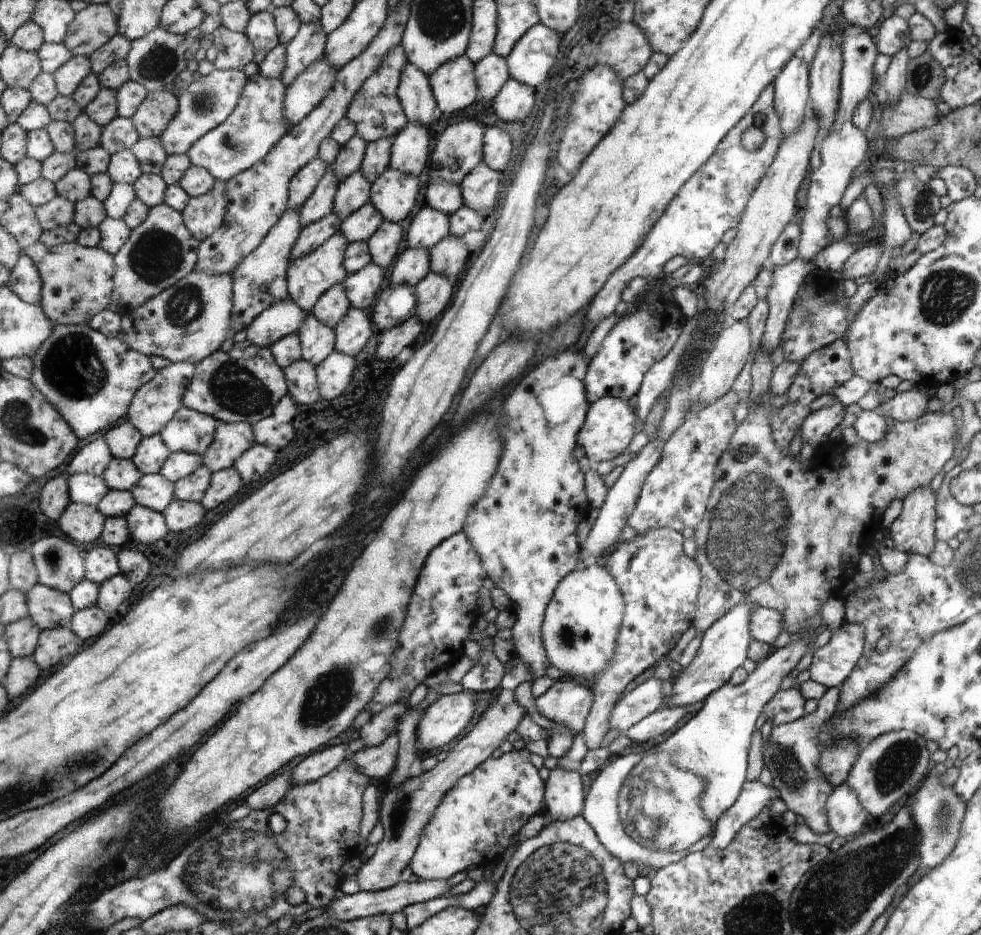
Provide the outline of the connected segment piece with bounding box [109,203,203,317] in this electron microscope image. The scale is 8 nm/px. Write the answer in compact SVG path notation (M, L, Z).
M166 203L151 209L144 224L133 229L129 243L115 255L117 276L110 310L125 317L167 288L180 283L197 270L202 243L190 232L183 212Z

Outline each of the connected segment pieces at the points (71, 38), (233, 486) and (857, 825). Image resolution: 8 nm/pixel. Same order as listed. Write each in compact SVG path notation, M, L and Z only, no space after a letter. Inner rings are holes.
M91 4L86 10L77 13L70 25L65 43L75 54L91 57L106 46L120 33L119 18L106 4Z
M236 466L213 473L212 486L202 503L205 504L207 510L214 510L222 506L224 502L232 500L244 488L244 485L246 485L244 477Z
M847 782L834 786L828 800L829 824L836 834L851 839L864 830L867 812Z

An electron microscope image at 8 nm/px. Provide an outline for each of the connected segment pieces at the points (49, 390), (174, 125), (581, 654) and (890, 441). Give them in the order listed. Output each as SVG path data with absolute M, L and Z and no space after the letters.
M55 325L54 332L52 336L46 340L42 345L42 348L37 352L37 355L34 359L35 369L33 372L33 377L31 378L34 381L34 384L37 384L37 387L41 389L43 393L53 402L54 406L66 417L66 420L69 420L70 426L74 429L74 432L77 432L77 435L86 440L94 434L103 434L107 430L111 429L115 425L118 425L118 422L122 418L128 418L129 412L131 409L131 404L136 398L138 391L145 385L148 384L153 378L156 378L156 375L159 371L154 368L152 364L152 358L141 353L139 350L132 348L126 341L123 341L120 337L109 337L106 336L103 332L100 332L98 329L92 328L90 325Z
M215 68L209 75L201 76L188 87L177 90L181 102L180 111L162 136L169 154L190 152L194 144L204 135L224 124L237 110L247 82L248 76L245 70Z
M594 560L586 566L579 566L569 572L558 584L553 600L548 604L545 623L541 626L543 647L547 652L551 666L566 672L565 678L596 682L596 678L612 663L616 635L624 612L624 599L615 580L606 567L599 566Z
M787 392L782 393L774 400L767 398L757 406L751 400L747 400L748 415L741 423L738 423L738 428L734 429L728 446L722 451L716 463L716 468L714 469L715 483L707 500L706 512L701 518L701 522L693 528L693 539L696 543L694 560L699 564L703 576L701 580L701 594L697 602L697 620L694 623L697 634L700 633L704 636L705 632L728 611L739 604L750 603L751 601L758 606L781 612L781 620L784 621L785 631L791 635L798 631L803 631L812 623L815 626L822 624L820 612L824 604L834 597L846 599L846 590L850 588L850 584L854 584L854 580L858 580L858 572L862 572L862 556L866 556L866 549L870 548L870 544L872 544L876 528L880 528L878 520L882 518L882 514L888 508L888 504L892 500L896 500L896 498L903 500L906 494L917 486L930 484L936 473L940 472L944 464L952 458L953 450L957 444L959 430L956 428L954 417L950 413L943 413L942 411L926 412L915 421L899 421L886 417L886 430L880 442L871 443L858 439L853 444L848 444L843 441L845 445L840 464L834 463L826 468L824 465L816 463L814 456L807 461L800 461L798 455L796 457L790 455L789 448L780 448L775 443L770 426L773 414L787 403L787 396Z

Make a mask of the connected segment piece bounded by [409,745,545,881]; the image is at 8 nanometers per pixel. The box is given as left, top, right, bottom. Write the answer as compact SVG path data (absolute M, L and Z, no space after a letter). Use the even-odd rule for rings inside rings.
M517 746L498 758L488 757L476 765L472 772L460 777L441 798L428 824L422 829L415 855L410 861L410 870L420 878L429 881L447 881L457 872L466 870L468 866L480 866L490 869L502 855L509 852L512 837L534 815L542 814L544 806L545 782L538 775L538 770L530 761L530 752L522 746Z

